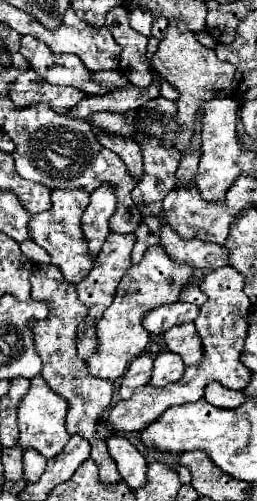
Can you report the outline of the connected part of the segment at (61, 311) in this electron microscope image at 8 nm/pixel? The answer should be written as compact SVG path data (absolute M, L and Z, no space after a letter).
M35 264L30 275L31 298L42 299L50 305L50 315L44 321L34 323L34 343L36 343L36 351L44 363L42 369L42 377L46 379L46 383L50 385L52 391L56 391L58 395L66 397L70 403L68 409L68 417L66 417L66 429L70 435L78 433L82 437L86 437L92 445L92 459L98 463L98 471L100 471L100 481L104 485L114 485L118 481L122 481L116 463L112 461L108 447L104 441L100 441L96 437L96 423L100 419L100 413L104 413L110 403L112 403L112 393L114 387L108 379L98 379L94 375L88 373L88 367L84 361L80 361L80 357L76 355L76 327L88 317L88 307L84 303L80 303L80 299L76 297L76 287L68 285L60 273L60 269L56 269L56 265Z

